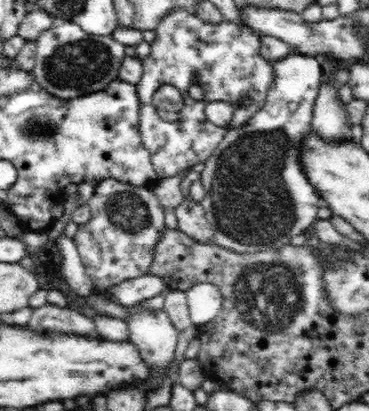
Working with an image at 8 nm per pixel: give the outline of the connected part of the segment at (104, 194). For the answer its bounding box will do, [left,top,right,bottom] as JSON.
[75,179,166,294]

